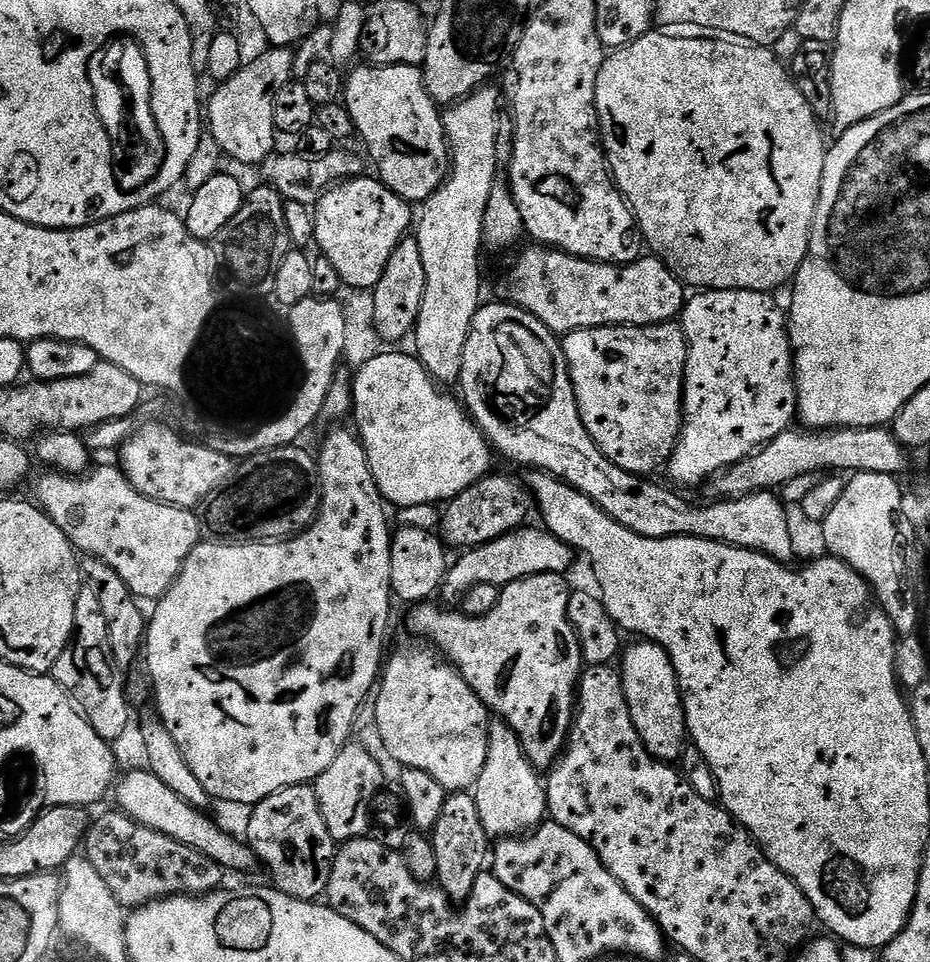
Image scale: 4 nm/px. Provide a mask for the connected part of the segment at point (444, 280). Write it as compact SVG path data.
M481 86L466 99L457 100L455 104L443 109L444 138L450 145L450 167L447 169L444 185L432 197L423 201L424 213L421 216L419 213L418 223L414 228L418 250L422 250L422 266L426 266L426 298L422 298L422 310L418 314L418 322L414 329L414 341L416 340L414 355L432 375L433 380L441 386L452 386L459 381L466 338L472 329L474 314L482 306L480 250L482 251L484 243L483 219L495 178L497 157L495 142L502 111L502 96L497 89L496 92L492 86Z

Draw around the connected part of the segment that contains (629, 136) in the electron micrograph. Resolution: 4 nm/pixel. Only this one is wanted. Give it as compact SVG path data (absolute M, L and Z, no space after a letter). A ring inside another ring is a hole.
M653 30L642 38L638 38L638 42L634 42L625 48L615 49L605 59L603 66L598 74L598 82L596 83L596 113L600 119L600 138L604 146L604 155L608 158L608 171L611 172L613 180L616 181L616 188L624 196L624 201L628 203L629 208L636 215L636 225L640 228L640 234L644 238L645 245L649 249L652 248L657 257L663 260L669 268L673 269L678 279L680 279L689 289L692 290L750 290L751 292L767 292L775 293L775 288L780 288L789 283L795 277L796 271L802 266L802 262L808 253L808 243L812 237L812 223L816 217L816 207L818 206L818 198L820 197L820 187L822 186L822 174L824 173L824 163L828 157L826 151L826 143L824 144L824 132L820 129L821 121L816 115L816 111L810 106L810 102L806 102L806 98L802 98L802 94L798 90L795 79L790 75L789 69L772 53L773 49L768 46L761 46L751 42L741 42L736 38L708 38L712 40L699 40L699 35L688 34L692 36L676 36L680 34L667 34L660 30Z

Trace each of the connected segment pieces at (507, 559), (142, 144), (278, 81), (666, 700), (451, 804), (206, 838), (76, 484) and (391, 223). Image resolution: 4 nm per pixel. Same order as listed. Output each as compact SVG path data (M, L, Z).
M521 526L514 532L507 532L502 538L486 542L477 548L470 548L459 553L460 556L451 561L448 574L444 577L442 589L443 603L456 606L464 599L472 586L493 584L503 588L505 584L513 584L525 580L528 576L537 576L547 572L568 574L572 568L574 550L569 544L563 544L557 536L543 527L528 528Z
M113 38L90 58L90 86L96 99L96 113L112 140L116 185L129 194L145 188L162 170L164 139L152 109L152 79L146 54L131 38Z
M275 46L267 49L261 56L256 56L252 61L250 59L241 66L229 80L225 80L216 89L216 97L206 104L206 128L207 131L216 139L221 153L232 160L237 160L240 164L263 165L269 156L273 155L272 148L278 141L278 133L274 126L274 98L282 86L293 83L292 76L292 48L278 48Z
M636 643L640 644L632 644L629 648L627 645L618 660L620 681L630 706L630 718L653 758L665 762L679 761L686 747L688 723L684 720L684 698L680 694L676 671L660 644Z
M471 791L449 794L446 806L442 806L442 814L438 814L438 822L432 827L430 839L438 857L435 883L449 900L468 900L474 890L474 882L478 882L490 860L490 837L482 826L482 818L478 818L476 798Z
M141 770L123 776L124 773L114 784L115 807L125 812L134 822L150 830L158 830L158 834L166 834L166 838L174 838L174 842L182 842L182 846L190 846L190 850L206 854L206 858L214 858L214 862L226 870L248 874L252 867L257 867L256 855L247 843L226 834L205 811L182 802L182 798L178 798L170 786L158 782L153 772Z
M119 467L95 468L82 476L45 471L45 476L36 484L35 499L54 522L54 526L58 526L62 534L66 534L77 553L98 558L107 568L114 570L114 574L118 574L122 582L126 582L133 596L144 602L155 602L168 593L186 558L190 558L190 550L201 543L200 517L191 508L175 508L172 504L146 498L141 492L134 490L134 486Z
M368 179L345 180L337 184L336 187L329 188L323 198L314 205L315 247L320 247L318 249L319 255L334 262L334 270L338 270L342 282L349 289L351 287L365 288L365 290L375 288L377 282L384 276L386 262L390 262L390 254L394 254L394 250L409 235L414 224L414 212L412 216L411 210L408 209L411 208L409 201L391 192L385 184L380 183L379 179Z

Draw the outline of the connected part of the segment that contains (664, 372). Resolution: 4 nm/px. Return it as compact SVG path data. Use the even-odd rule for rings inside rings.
M679 323L645 328L583 328L563 337L564 357L578 410L590 438L614 466L651 477L672 459L684 422L688 339Z

